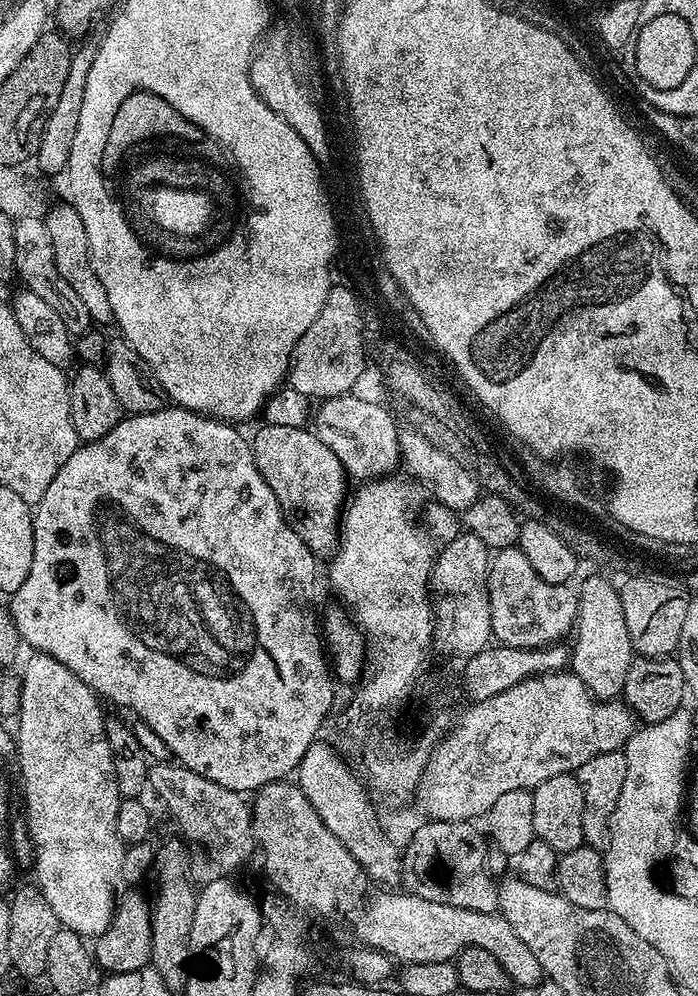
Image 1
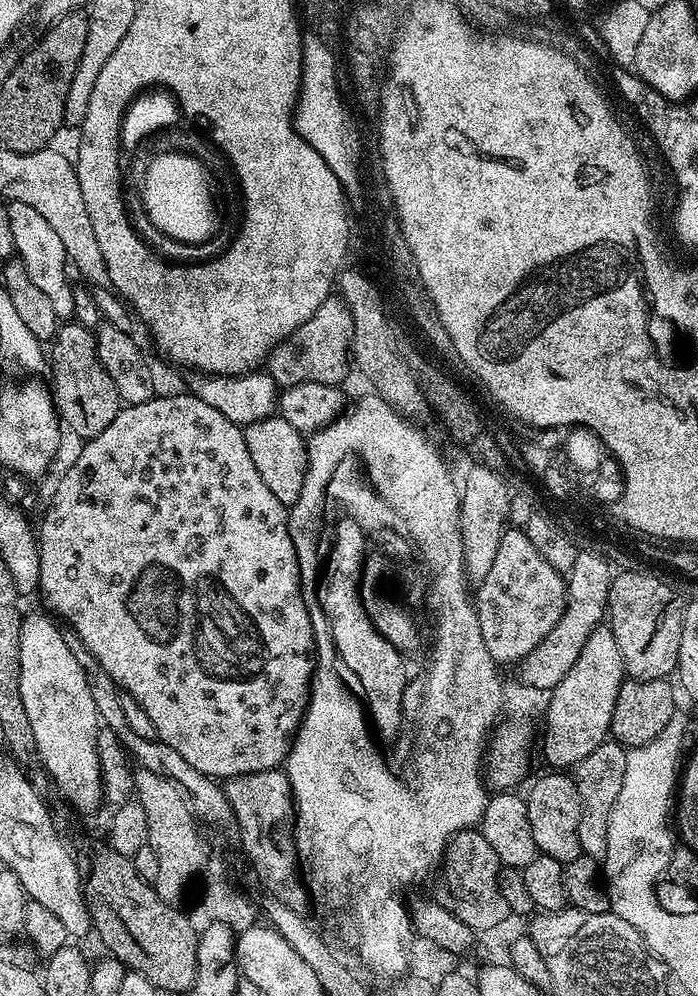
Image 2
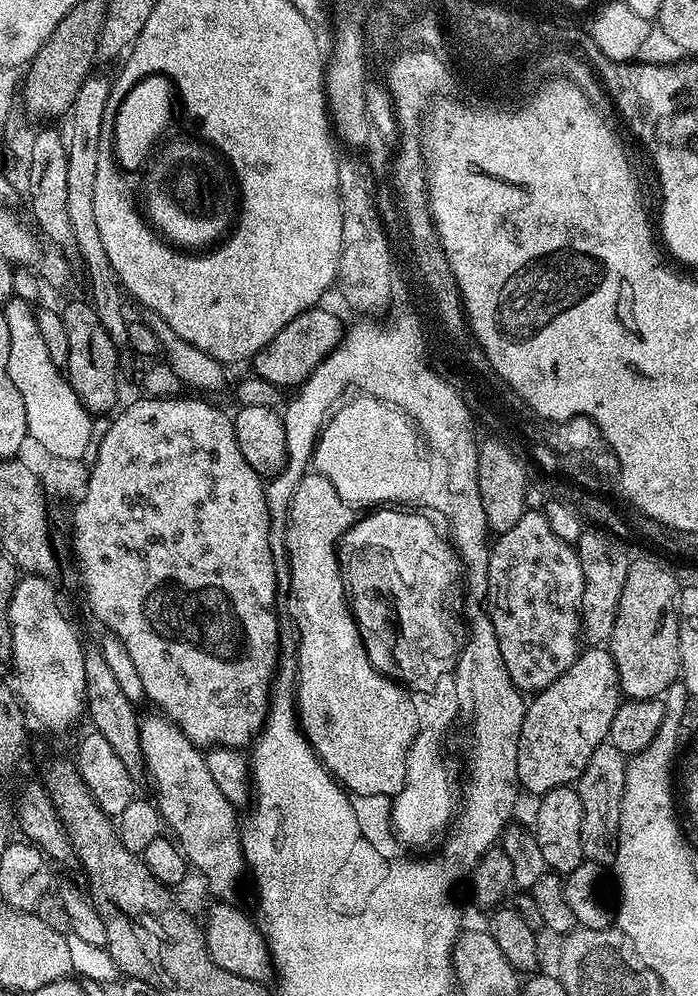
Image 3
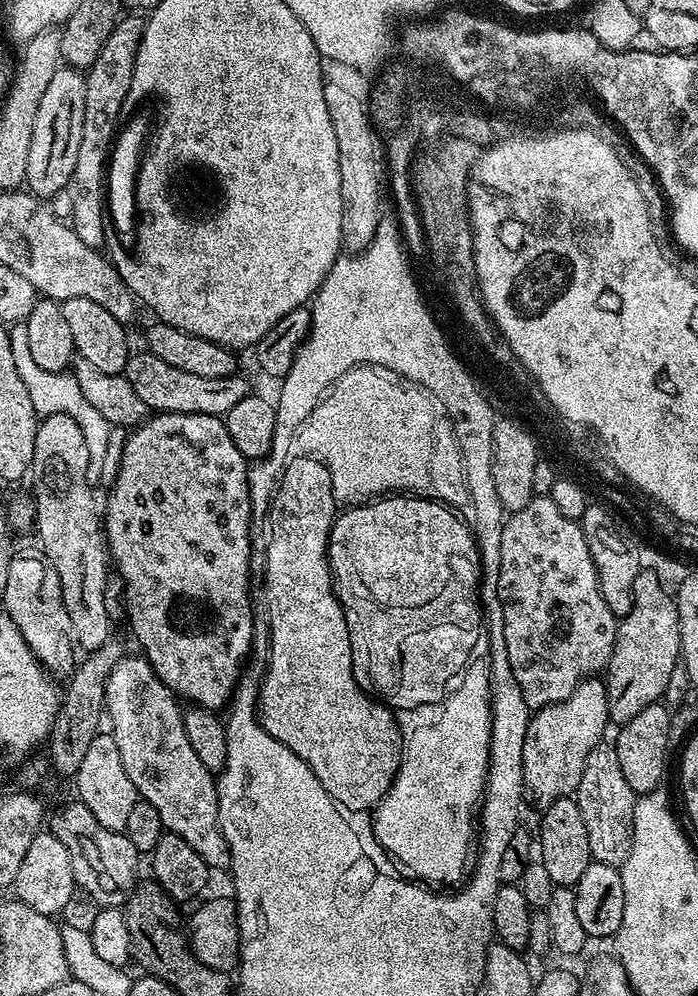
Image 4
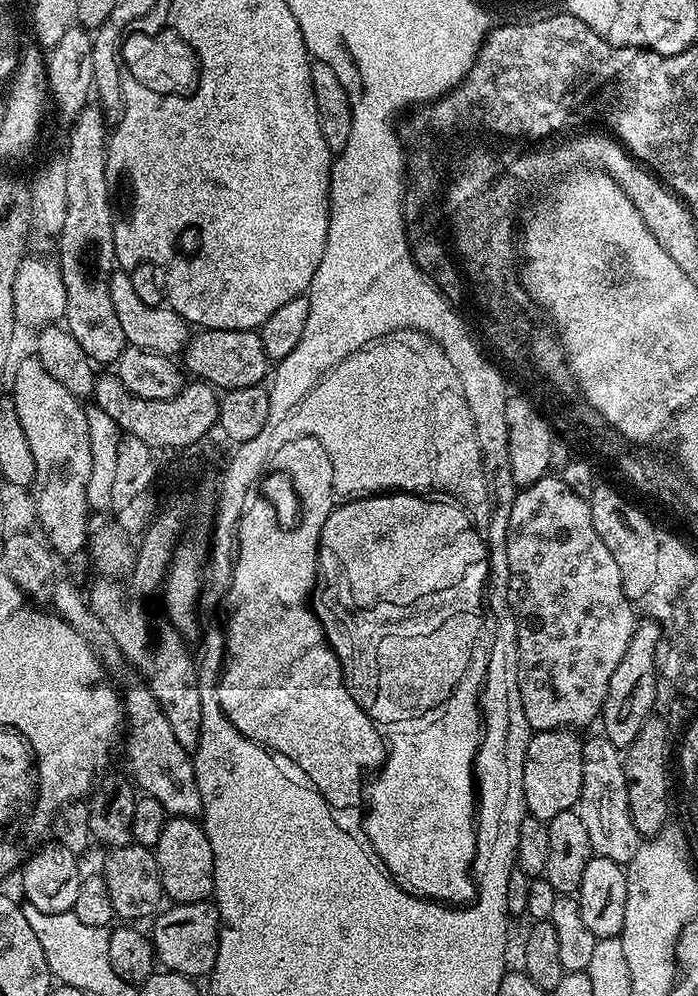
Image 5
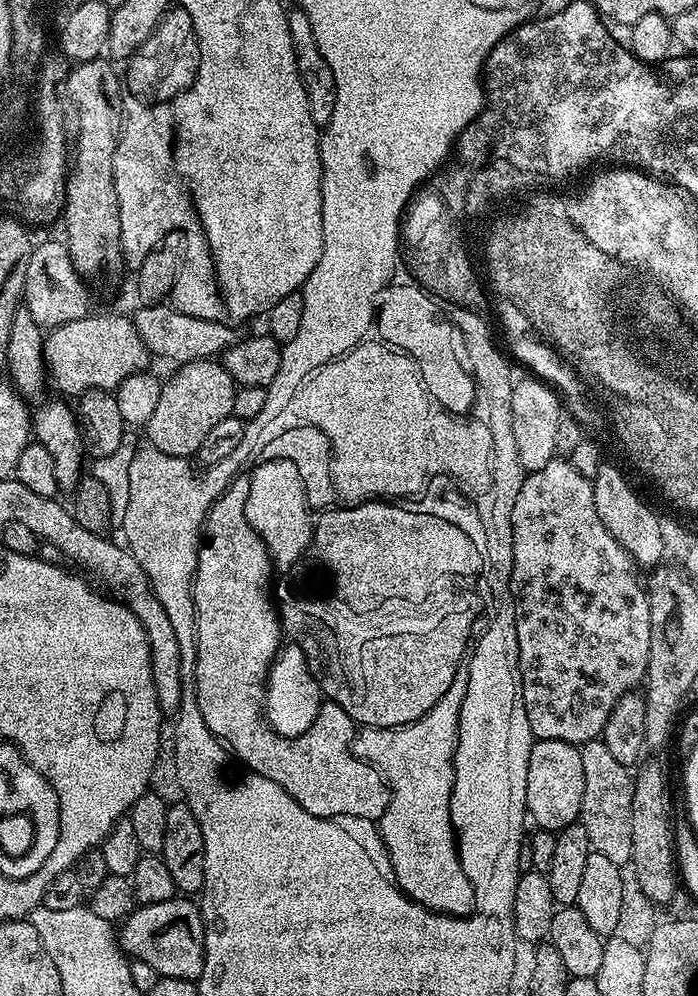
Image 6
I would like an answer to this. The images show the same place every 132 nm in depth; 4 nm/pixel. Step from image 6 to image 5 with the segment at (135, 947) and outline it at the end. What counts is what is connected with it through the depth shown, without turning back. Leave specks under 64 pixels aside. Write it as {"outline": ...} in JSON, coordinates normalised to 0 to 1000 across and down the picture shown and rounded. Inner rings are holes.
{"outline":[[[248,907],[241,911],[216,925],[215,943],[225,965],[242,976],[254,976],[271,982],[297,981],[309,968],[315,945],[315,919],[309,916],[308,907]]]}

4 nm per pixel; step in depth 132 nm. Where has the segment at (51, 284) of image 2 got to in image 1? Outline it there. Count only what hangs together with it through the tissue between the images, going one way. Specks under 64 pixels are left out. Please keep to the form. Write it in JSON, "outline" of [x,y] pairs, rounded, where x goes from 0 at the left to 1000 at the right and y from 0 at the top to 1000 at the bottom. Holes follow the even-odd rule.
{"outline":[[[42,215],[23,221],[20,227],[21,258],[24,267],[21,276],[30,281],[33,288],[59,297],[67,306],[74,307],[95,325],[95,331],[103,335],[125,333],[133,328],[129,315],[116,304],[116,300],[106,295],[106,290],[89,279],[83,273],[82,264],[77,263],[76,244],[72,235],[66,232],[62,220],[56,216]]]}

